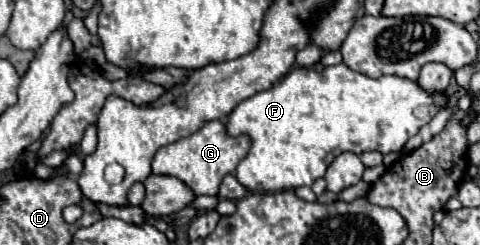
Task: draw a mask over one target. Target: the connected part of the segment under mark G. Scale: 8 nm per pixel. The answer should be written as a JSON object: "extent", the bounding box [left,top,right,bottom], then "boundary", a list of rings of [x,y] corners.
{"extent":[152,119,250,195],"boundary":[[[214,119],[214,121],[206,121],[196,133],[160,147],[152,161],[152,173],[174,175],[182,179],[186,185],[190,185],[196,195],[218,195],[218,187],[224,175],[234,173],[238,163],[246,157],[248,149],[250,149],[248,135],[232,137],[226,131],[226,123]]]}

